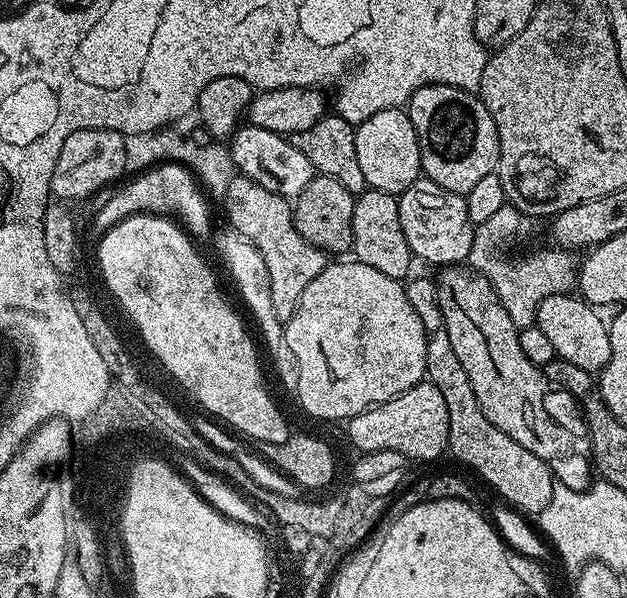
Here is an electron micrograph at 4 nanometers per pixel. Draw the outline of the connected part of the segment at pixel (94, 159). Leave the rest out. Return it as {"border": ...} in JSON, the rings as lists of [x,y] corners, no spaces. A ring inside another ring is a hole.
{"border":[[[105,128],[74,130],[74,134],[62,142],[62,154],[58,154],[52,175],[51,195],[60,202],[87,201],[98,189],[115,185],[121,179],[119,176],[125,175],[124,156],[128,151],[130,144],[122,132]]]}

